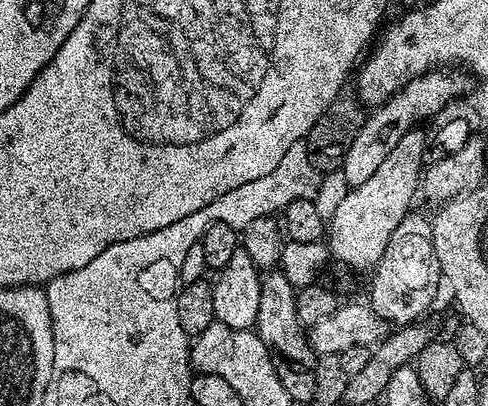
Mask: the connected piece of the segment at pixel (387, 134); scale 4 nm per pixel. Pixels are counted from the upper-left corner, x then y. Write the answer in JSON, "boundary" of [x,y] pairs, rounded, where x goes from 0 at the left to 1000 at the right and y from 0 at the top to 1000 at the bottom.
{"boundary":[[[941,170],[869,175],[863,185],[836,192],[826,214],[803,229],[795,244],[787,244],[779,264],[766,266],[746,291],[742,318],[732,328],[732,337],[723,337],[723,357],[715,357],[703,389],[699,424],[703,421],[703,441],[711,456],[730,461],[758,436],[764,416],[773,416],[773,406],[781,406],[781,397],[797,387],[797,367],[805,367],[818,340],[852,310],[850,293],[881,296],[883,286],[895,281],[916,254],[943,241],[957,214],[955,190],[959,192]]]}

